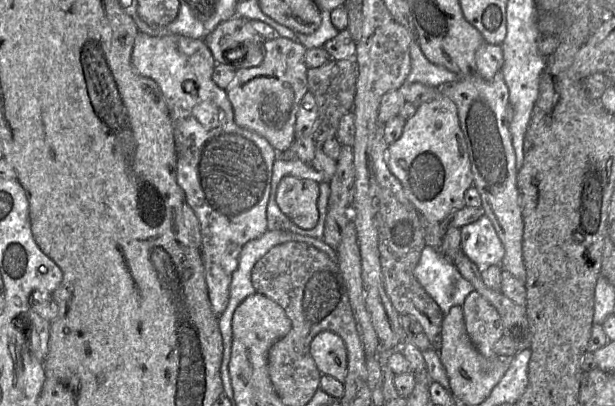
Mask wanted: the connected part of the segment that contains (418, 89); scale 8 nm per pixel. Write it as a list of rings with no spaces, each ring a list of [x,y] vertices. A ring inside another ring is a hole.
[[[499,70],[492,80],[485,80],[476,74],[439,87],[427,86],[419,82],[412,84],[405,82],[399,89],[406,102],[417,107],[433,100],[439,93],[456,104],[460,126],[467,142],[474,177],[473,185],[480,193],[481,207],[492,222],[505,249],[505,255],[500,264],[501,269],[510,272],[519,281],[525,283],[526,269],[522,250],[524,222],[517,188],[519,170],[516,167],[509,122],[505,118],[505,109],[509,104],[509,91],[502,70]]]

